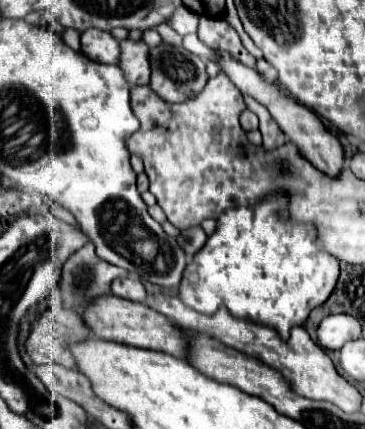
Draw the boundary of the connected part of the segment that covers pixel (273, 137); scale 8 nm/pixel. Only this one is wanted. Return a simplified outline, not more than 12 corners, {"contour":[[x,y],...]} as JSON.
{"contour":[[251,96],[245,106],[259,116],[263,150],[285,142],[285,134],[271,118],[269,110]]}

